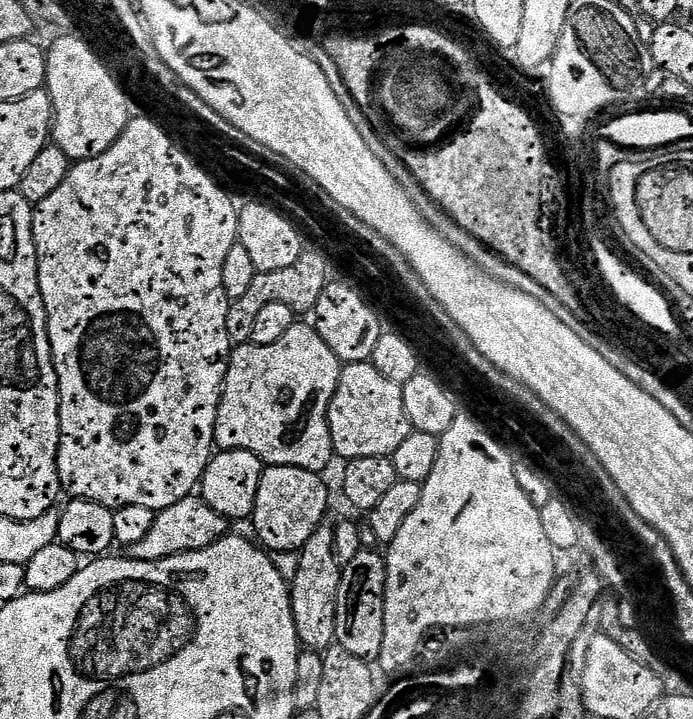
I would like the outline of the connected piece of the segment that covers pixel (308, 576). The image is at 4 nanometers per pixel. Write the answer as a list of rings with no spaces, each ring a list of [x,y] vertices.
[[[328,522],[322,523],[304,548],[299,550],[298,558],[300,561],[296,564],[296,573],[290,576],[294,626],[305,649],[313,648],[317,654],[323,654],[336,644],[338,586],[342,563],[335,552],[335,527]]]

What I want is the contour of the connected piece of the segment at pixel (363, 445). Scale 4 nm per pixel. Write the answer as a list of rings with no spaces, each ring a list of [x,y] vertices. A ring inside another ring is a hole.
[[[381,372],[371,375],[364,380],[364,388],[368,392],[355,392],[351,382],[348,381],[349,377],[342,375],[338,378],[337,392],[330,402],[328,425],[332,435],[332,450],[339,459],[341,456],[344,462],[358,458],[374,458],[375,456],[391,457],[393,452],[398,450],[398,446],[401,446],[407,436],[414,431],[410,418],[406,418],[406,402],[402,402],[403,387],[390,382],[390,378],[386,378],[386,374]]]

